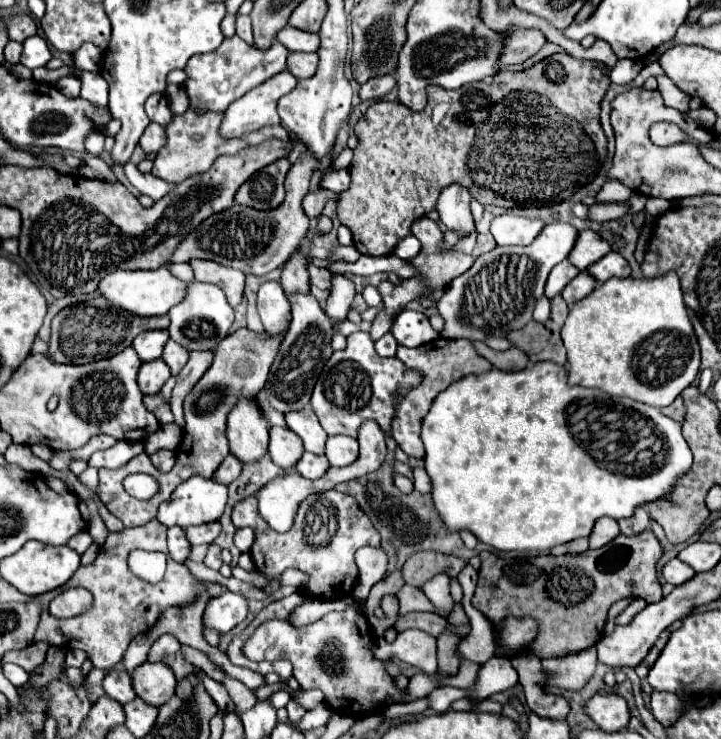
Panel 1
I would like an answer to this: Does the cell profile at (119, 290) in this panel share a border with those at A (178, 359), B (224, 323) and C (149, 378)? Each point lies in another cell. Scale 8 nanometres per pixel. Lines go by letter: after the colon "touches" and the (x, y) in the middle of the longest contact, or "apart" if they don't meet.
A: apart
B: touches (181, 300)
C: apart

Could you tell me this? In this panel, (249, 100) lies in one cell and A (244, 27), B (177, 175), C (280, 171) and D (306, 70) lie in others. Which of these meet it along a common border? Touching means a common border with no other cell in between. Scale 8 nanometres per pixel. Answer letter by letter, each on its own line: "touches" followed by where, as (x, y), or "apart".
A: apart
B: touches (242, 135)
C: apart
D: touches (292, 74)

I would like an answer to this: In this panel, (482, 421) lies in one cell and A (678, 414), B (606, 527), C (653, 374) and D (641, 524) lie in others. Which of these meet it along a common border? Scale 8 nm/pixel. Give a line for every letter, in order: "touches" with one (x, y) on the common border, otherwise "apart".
A: touches (671, 417)
B: touches (598, 519)
C: touches (608, 393)
D: touches (633, 513)

